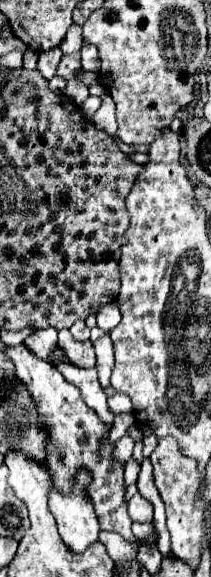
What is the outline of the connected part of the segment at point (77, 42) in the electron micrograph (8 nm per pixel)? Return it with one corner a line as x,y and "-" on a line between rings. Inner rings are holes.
71,25
63,43
59,45
63,53
77,53
83,45
83,35
81,35
81,27
79,25

